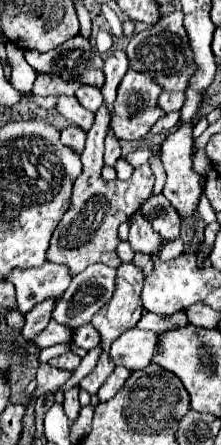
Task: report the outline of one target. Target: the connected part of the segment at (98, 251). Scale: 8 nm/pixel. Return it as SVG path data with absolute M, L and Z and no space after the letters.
M105 105L99 107L95 113L93 127L87 131L87 145L81 153L83 173L73 183L73 195L71 195L71 207L59 221L53 237L51 247L47 253L47 261L63 263L69 267L71 275L81 273L85 267L101 261L109 267L119 267L123 261L117 255L119 245L119 225L141 207L141 203L153 193L153 171L149 165L143 165L133 171L131 179L127 181L103 181L101 171L104 166L104 140L108 132L109 113Z

